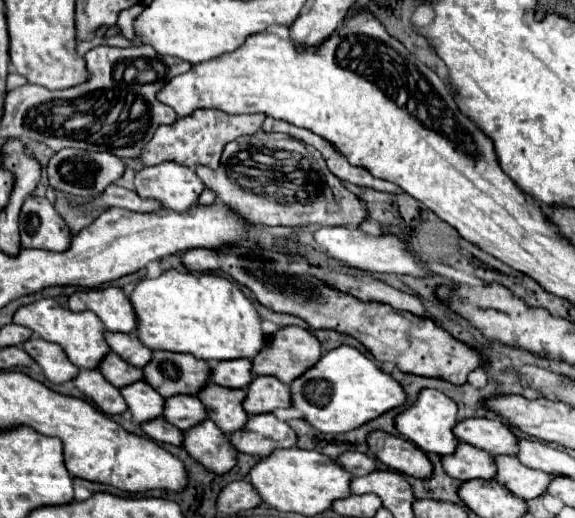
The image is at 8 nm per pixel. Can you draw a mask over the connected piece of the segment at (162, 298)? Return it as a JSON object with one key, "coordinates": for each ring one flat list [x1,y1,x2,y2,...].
{"coordinates":[[167,270,159,278,143,278,131,294,137,314,137,338,151,350,193,354,199,360,253,358,267,346,261,316,241,288,217,274,195,276]]}

